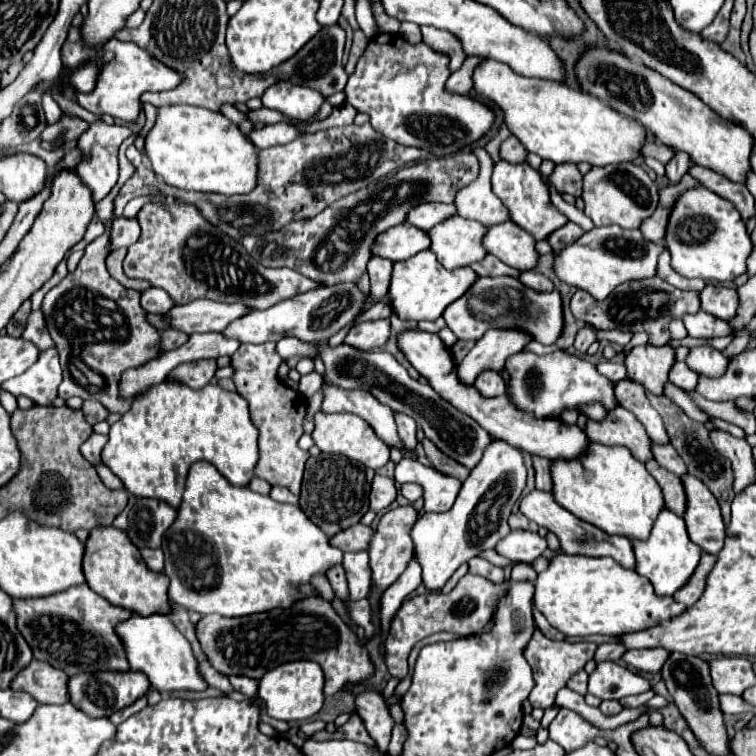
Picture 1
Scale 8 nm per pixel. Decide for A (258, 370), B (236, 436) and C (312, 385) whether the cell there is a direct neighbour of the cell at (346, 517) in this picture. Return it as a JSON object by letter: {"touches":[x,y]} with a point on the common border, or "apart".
{"A":{"touches":[302,475]},"B":"apart","C":"apart"}

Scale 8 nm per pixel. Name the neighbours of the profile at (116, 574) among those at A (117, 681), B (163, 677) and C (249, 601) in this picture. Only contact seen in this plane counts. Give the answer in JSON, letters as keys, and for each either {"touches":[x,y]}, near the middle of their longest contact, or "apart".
{"A":"apart","B":{"touches":[150,614]},"C":{"touches":[168,585]}}

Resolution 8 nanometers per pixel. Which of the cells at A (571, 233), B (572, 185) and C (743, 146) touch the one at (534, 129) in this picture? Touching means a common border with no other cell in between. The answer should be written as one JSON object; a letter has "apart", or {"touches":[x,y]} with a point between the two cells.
{"A":"apart","B":{"touches":[565,162]},"C":{"touches":[615,109]}}

